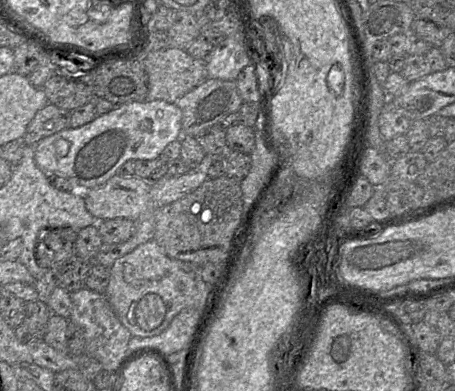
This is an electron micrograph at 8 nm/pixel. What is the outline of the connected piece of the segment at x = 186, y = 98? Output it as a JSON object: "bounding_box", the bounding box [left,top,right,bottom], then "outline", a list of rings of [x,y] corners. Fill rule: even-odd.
{"bounding_box":[174,78,243,136],"outline":[[[205,78],[196,87],[174,102],[182,112],[182,136],[197,136],[200,132],[220,123],[227,115],[237,112],[243,100],[236,81]]]}

